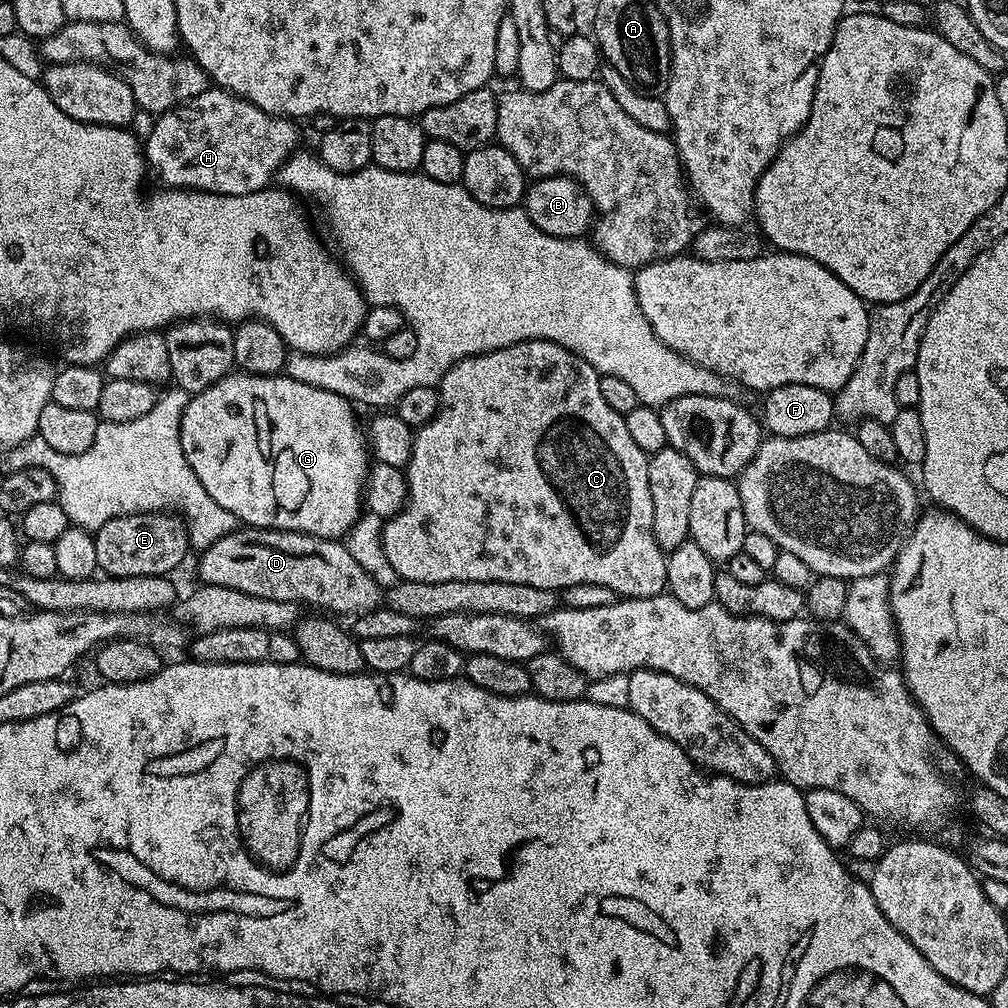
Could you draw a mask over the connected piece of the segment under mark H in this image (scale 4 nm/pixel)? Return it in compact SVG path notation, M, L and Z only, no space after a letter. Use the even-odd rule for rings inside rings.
M210 86L202 94L155 117L142 151L161 185L227 196L254 194L277 179L280 168L297 151L297 121L271 116L223 88Z

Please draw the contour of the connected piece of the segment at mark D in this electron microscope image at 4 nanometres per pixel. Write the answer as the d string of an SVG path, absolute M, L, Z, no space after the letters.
M241 527L218 538L200 556L200 580L205 584L224 586L230 590L242 590L242 594L254 594L254 598L274 598L274 602L294 602L301 606L313 604L313 609L328 614L341 612L345 618L353 614L365 616L382 604L382 587L358 564L357 559L340 540L327 540L305 532L279 532L273 528Z

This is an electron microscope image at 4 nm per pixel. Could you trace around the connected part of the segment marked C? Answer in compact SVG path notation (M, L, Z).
M527 340L502 350L459 360L440 379L440 411L429 424L415 429L412 453L406 469L408 500L401 512L383 521L380 536L386 559L400 580L414 582L450 582L477 580L478 582L522 582L522 586L538 586L563 590L576 583L593 583L614 590L617 597L633 600L661 595L668 579L666 554L654 538L654 498L650 498L648 477L649 453L638 450L633 436L626 430L624 416L613 410L602 398L598 387L600 373L578 354L545 340Z

